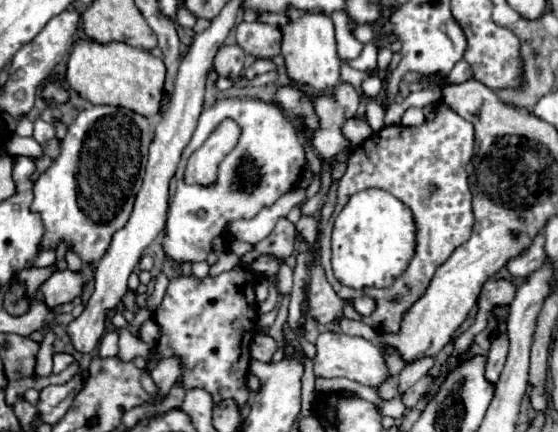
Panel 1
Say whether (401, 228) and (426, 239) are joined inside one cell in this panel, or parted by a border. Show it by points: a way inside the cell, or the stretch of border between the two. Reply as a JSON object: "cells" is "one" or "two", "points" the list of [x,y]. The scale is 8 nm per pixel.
{"cells":"two","points":[[386,192],[393,194],[395,198],[398,198],[411,208],[417,225],[415,255],[411,262],[409,262],[405,272],[403,272]]}

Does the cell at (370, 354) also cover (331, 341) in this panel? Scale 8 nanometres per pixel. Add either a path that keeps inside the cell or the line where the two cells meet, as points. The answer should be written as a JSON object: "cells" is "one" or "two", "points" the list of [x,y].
{"cells":"one","points":[[351,351]]}

